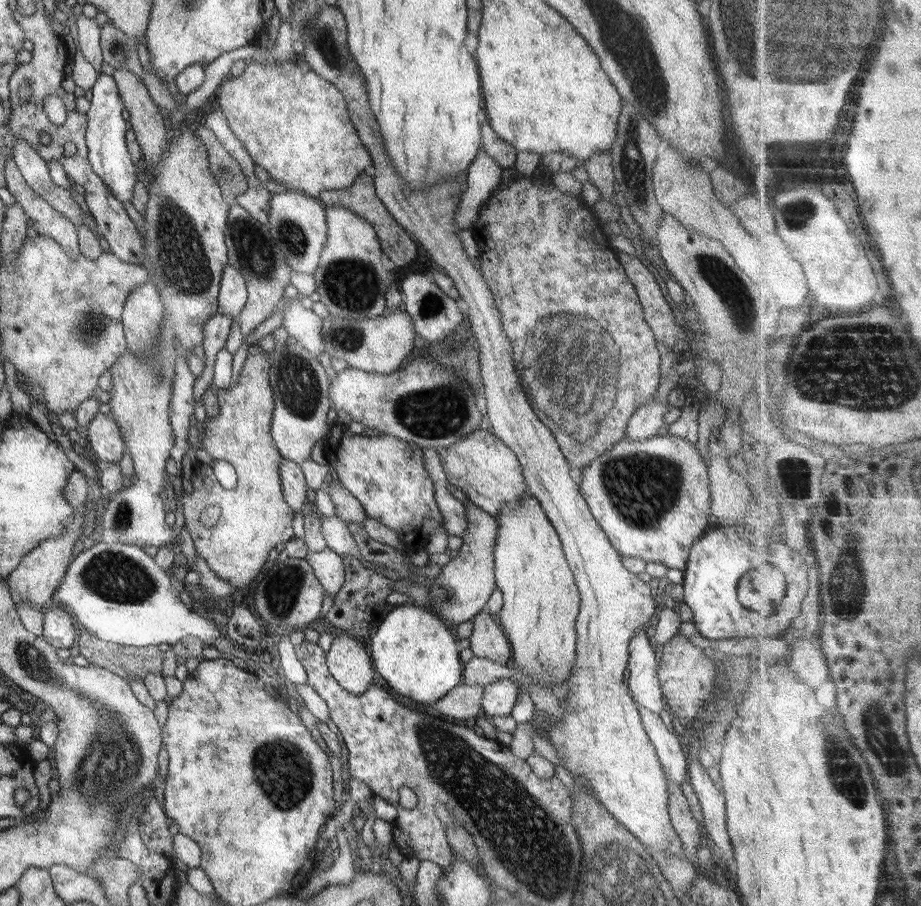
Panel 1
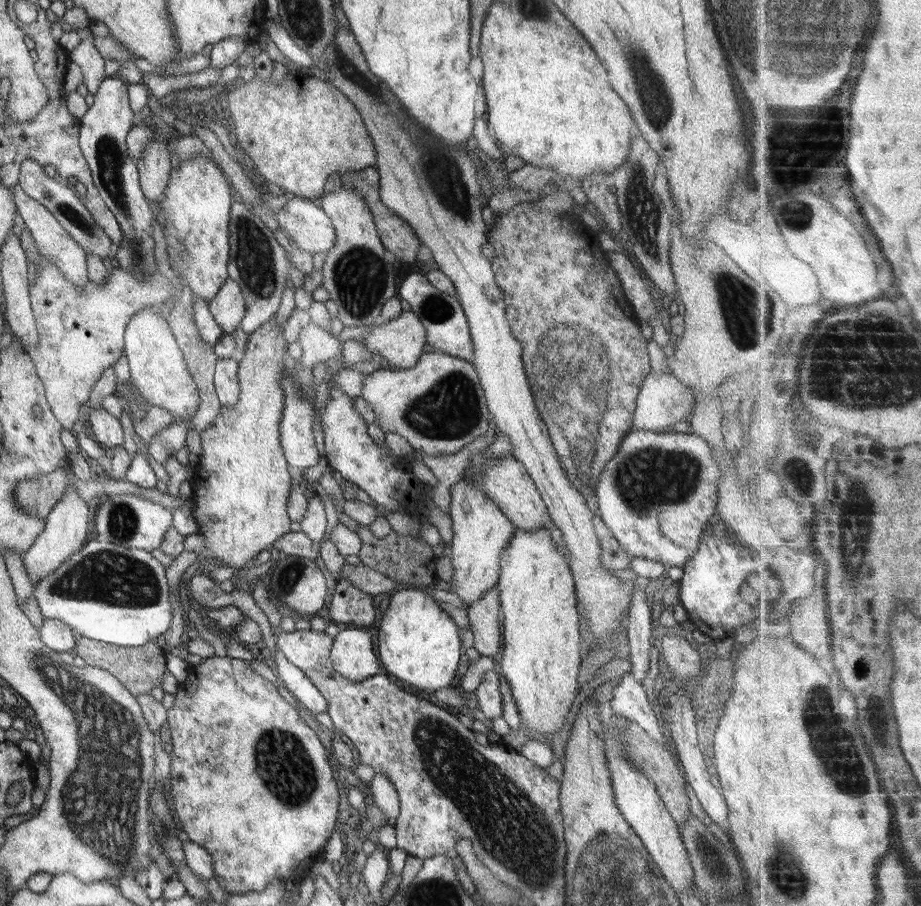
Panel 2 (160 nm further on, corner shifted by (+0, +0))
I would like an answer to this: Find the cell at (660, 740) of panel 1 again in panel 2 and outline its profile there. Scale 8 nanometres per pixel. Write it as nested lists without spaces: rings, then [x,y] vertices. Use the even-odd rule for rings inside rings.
[[[624,673],[611,692],[610,707],[613,712],[625,716],[627,721],[640,726],[656,743],[665,744],[655,719],[655,709],[647,701],[645,692],[630,674]]]

